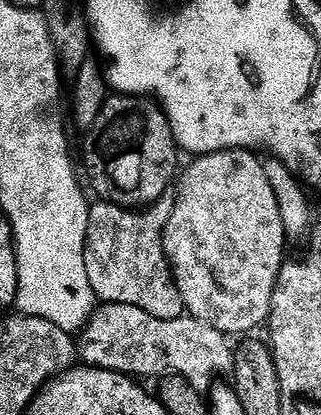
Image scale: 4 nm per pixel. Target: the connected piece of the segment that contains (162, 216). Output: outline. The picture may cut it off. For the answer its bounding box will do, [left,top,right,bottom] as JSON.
[84,196,181,306]

